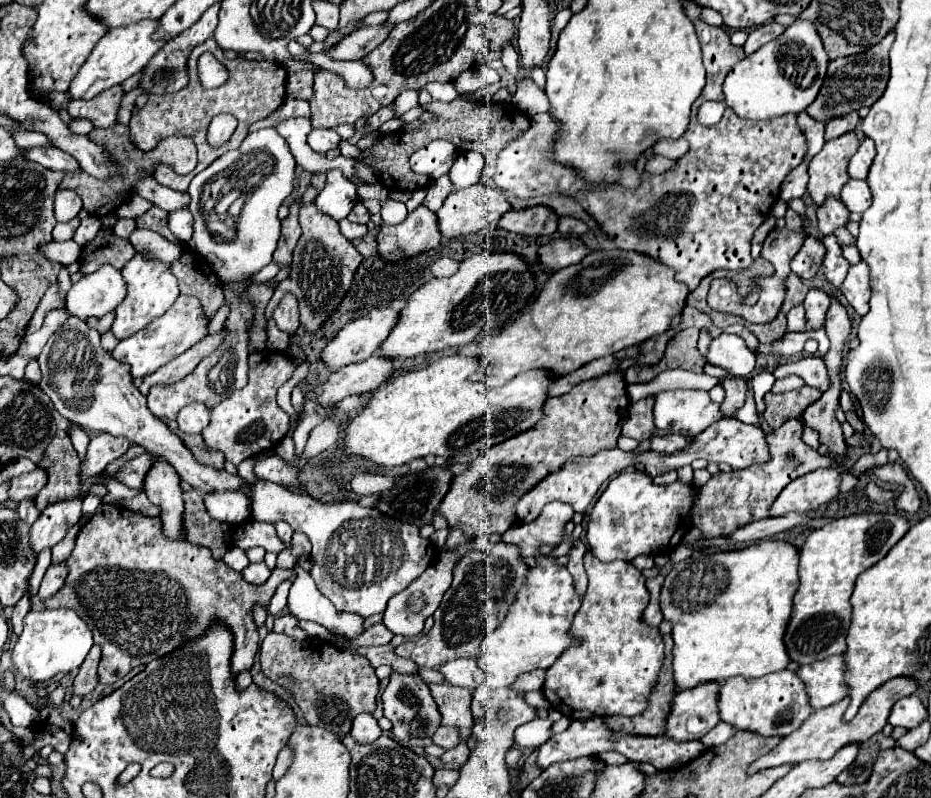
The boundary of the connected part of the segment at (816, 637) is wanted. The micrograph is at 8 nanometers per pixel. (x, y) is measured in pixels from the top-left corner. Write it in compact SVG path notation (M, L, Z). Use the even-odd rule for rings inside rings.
M863 513L837 517L829 525L811 531L799 549L801 585L793 599L793 615L785 635L785 645L789 647L789 657L793 661L805 665L847 651L845 639L853 613L849 599L857 577L881 561L909 527L909 519L901 513Z

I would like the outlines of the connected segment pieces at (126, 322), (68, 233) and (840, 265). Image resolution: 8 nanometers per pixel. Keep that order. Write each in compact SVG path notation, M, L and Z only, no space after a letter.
M137 253L125 267L123 275L127 281L127 297L123 303L115 309L115 321L113 321L113 335L117 339L125 339L137 331L141 331L151 319L157 315L163 315L165 309L169 309L175 299L179 297L179 287L177 287L177 277L171 271L171 265L165 265L163 261L145 257L143 253Z
M77 217L67 221L67 223L57 223L55 229L53 229L53 241L69 241L73 237L77 225L79 225Z
M827 235L823 239L823 245L827 249L827 255L825 255L825 261L823 261L823 265L825 265L825 277L835 287L839 287L843 283L843 279L845 279L851 263L843 257L843 249L837 243L837 237L835 235Z

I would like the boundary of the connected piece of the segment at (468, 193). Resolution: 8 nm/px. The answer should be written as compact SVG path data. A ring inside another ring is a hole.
M475 183L467 189L451 193L437 211L443 241L477 233L489 223L497 221L509 209L509 201L495 201L495 189L489 189L483 183Z

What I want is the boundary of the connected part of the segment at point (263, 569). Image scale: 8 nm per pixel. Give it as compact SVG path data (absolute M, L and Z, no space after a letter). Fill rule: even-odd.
M251 563L251 565L247 565L247 567L243 569L243 579L245 579L247 583L253 583L253 585L265 583L269 575L271 575L271 571L269 571L269 567L267 567L265 563L257 563L257 565Z

